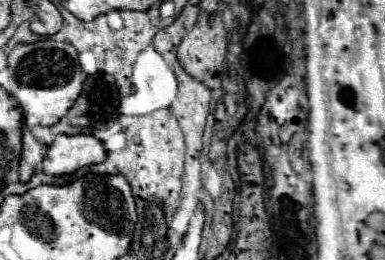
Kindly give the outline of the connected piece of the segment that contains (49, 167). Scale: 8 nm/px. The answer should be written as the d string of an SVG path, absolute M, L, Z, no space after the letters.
M57 135L43 159L43 171L49 175L69 175L79 167L101 163L107 157L103 143L89 135Z

